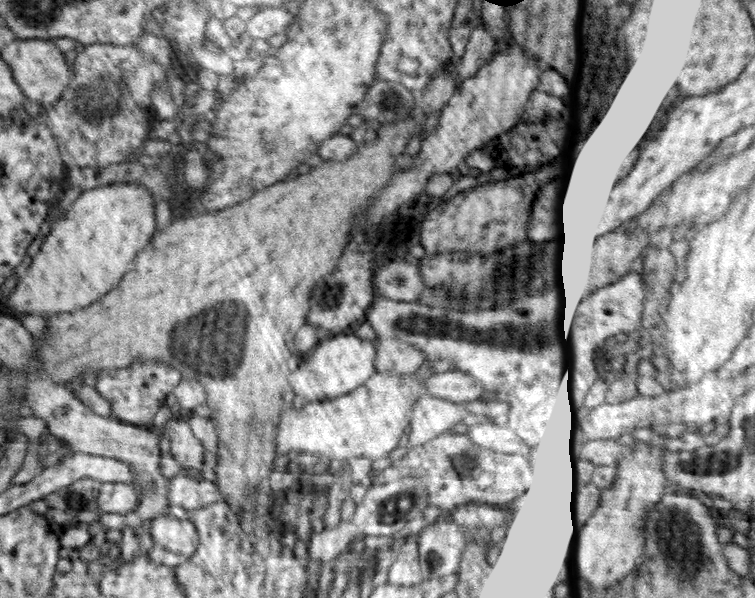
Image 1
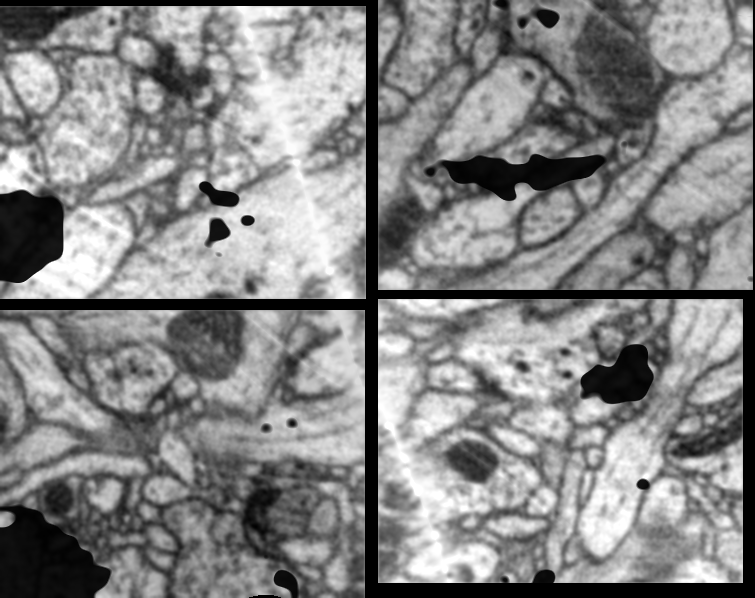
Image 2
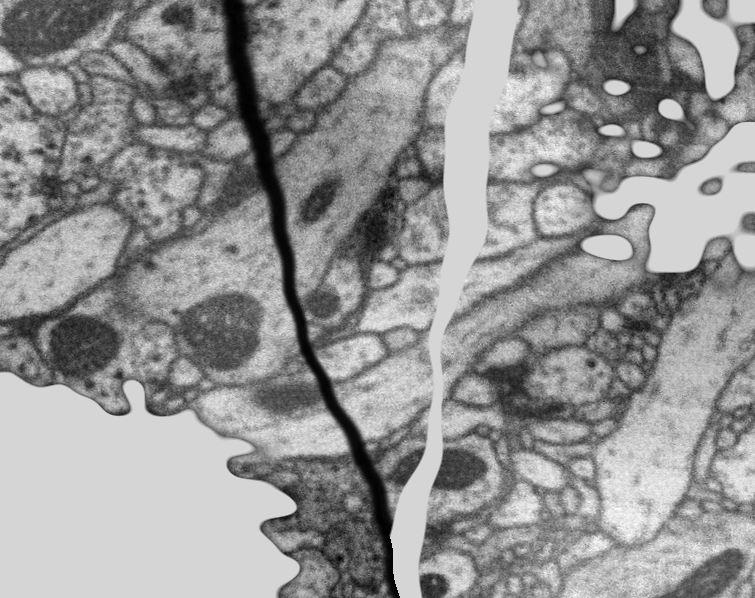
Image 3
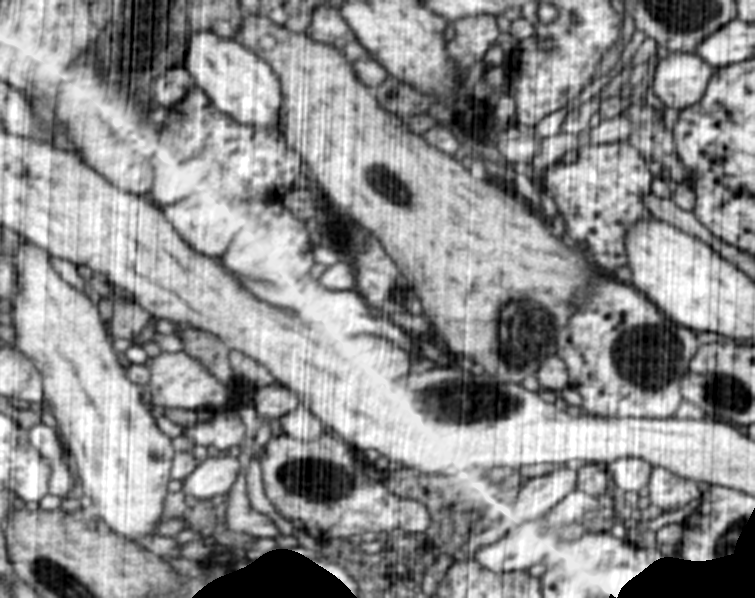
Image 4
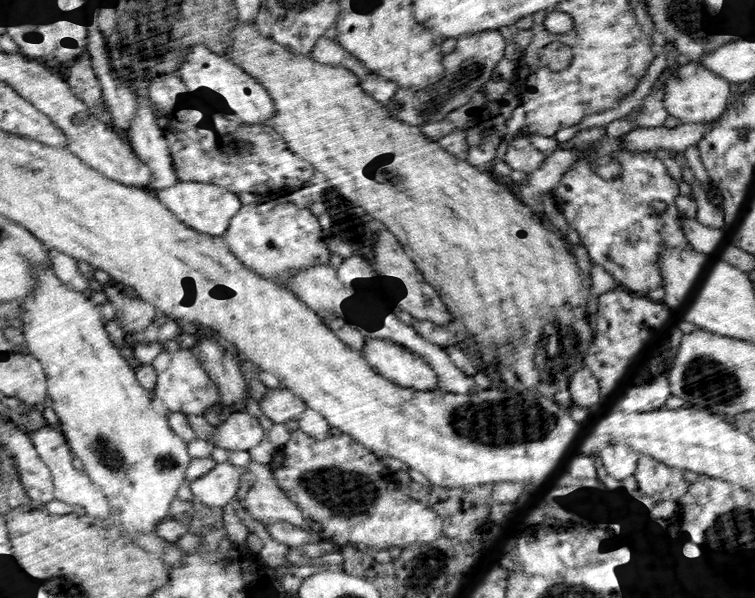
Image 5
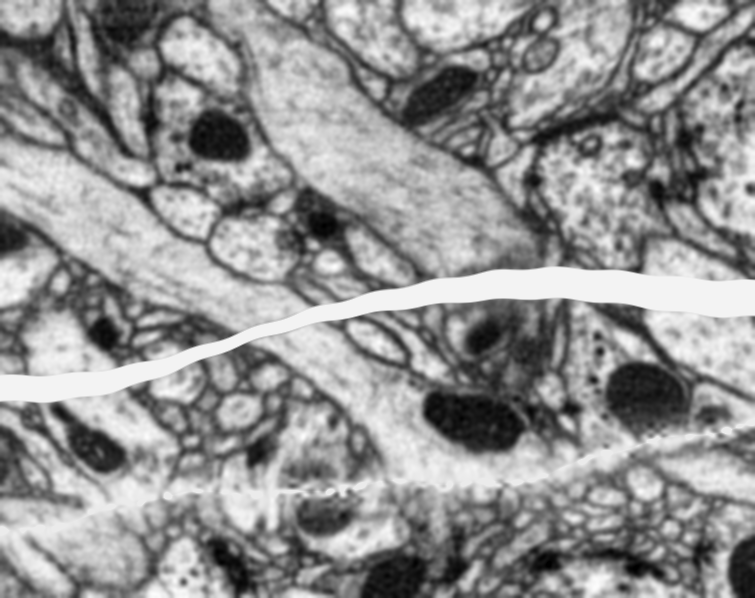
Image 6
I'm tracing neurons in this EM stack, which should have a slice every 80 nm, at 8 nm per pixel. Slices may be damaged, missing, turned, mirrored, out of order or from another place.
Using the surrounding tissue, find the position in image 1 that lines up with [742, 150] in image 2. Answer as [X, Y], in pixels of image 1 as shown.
[738, 164]

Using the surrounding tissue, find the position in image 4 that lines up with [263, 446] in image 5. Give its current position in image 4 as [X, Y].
[252, 443]

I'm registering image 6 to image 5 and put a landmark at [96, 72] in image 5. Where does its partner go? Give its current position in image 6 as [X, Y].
[79, 54]

